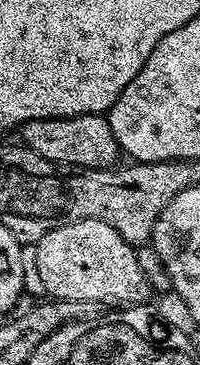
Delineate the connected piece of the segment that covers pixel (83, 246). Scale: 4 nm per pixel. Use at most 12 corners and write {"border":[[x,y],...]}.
{"border":[[103,220],[35,244],[45,294],[141,304],[135,247]]}

